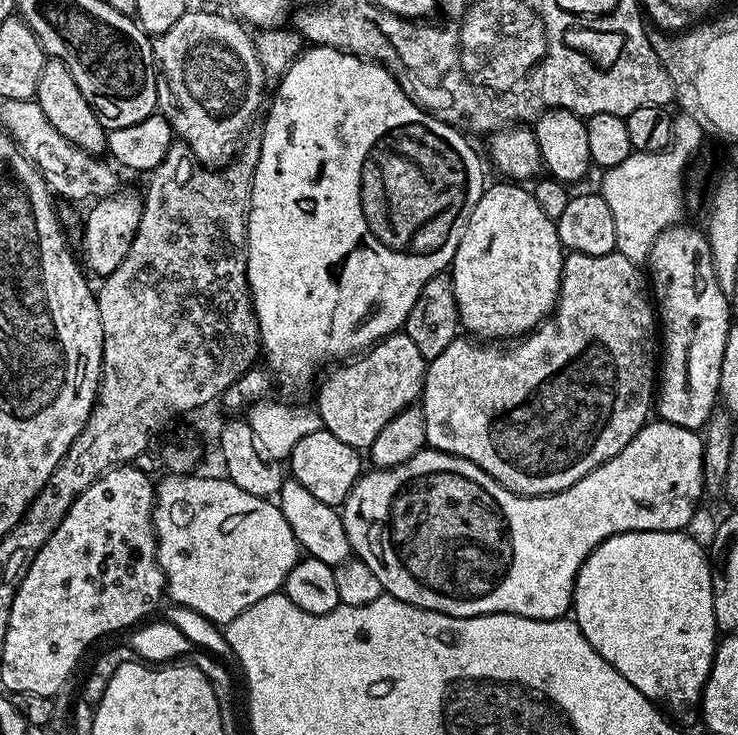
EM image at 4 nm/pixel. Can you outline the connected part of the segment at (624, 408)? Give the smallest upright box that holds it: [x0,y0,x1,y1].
[418,251,658,496]

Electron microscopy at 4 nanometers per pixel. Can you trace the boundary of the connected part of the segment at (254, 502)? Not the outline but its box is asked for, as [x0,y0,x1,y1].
[152,474,302,626]

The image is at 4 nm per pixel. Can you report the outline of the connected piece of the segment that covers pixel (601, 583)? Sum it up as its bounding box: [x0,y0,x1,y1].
[572,530,718,712]

